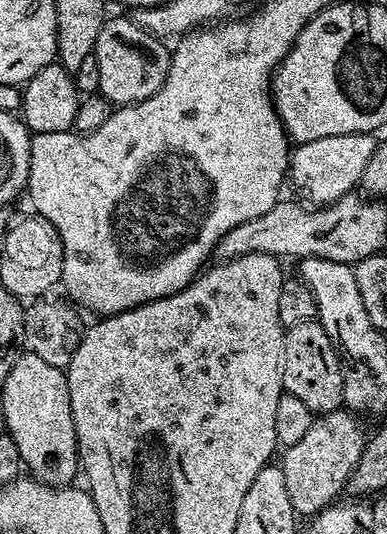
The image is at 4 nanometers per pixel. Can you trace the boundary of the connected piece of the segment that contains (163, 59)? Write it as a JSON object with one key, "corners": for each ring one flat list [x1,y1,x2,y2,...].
{"corners":[[113,17,102,22,92,54,100,67,98,93,114,107,135,105,160,91,170,70,171,50,163,38,147,33,131,18]]}

